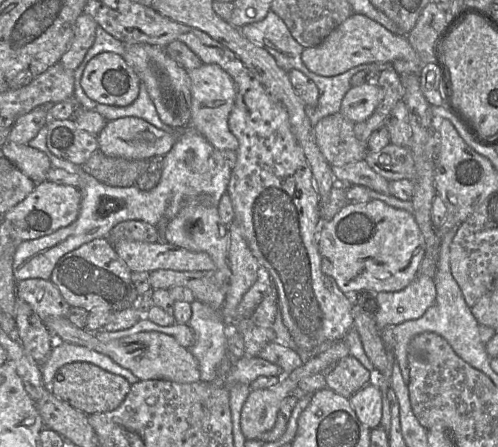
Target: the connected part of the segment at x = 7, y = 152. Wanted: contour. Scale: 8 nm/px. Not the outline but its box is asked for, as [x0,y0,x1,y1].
[1,140,52,183]

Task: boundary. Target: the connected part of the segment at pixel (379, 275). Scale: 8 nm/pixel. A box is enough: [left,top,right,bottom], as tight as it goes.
[318,200,426,295]

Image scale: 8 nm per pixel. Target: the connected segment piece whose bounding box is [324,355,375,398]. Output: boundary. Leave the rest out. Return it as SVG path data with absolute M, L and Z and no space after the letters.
M351 355L342 358L324 374L327 387L348 398L375 380L373 373Z

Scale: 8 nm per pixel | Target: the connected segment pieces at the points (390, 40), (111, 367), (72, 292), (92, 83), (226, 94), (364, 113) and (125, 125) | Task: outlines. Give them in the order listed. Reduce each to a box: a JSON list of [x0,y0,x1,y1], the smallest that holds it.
[[303,14,425,77],[41,341,139,389],[50,238,140,312],[80,52,141,107],[188,64,239,151],[340,82,381,124],[98,117,176,160]]

